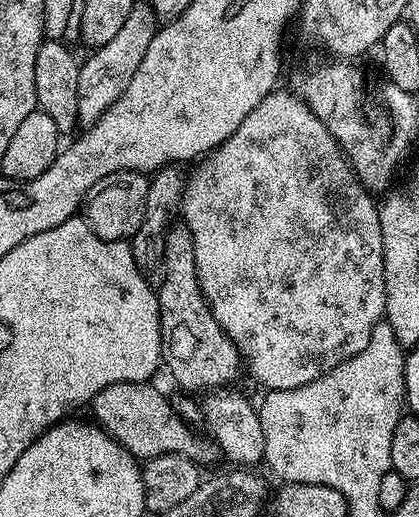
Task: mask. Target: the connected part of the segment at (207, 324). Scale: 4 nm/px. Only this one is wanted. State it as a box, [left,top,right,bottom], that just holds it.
[156,223,244,395]

